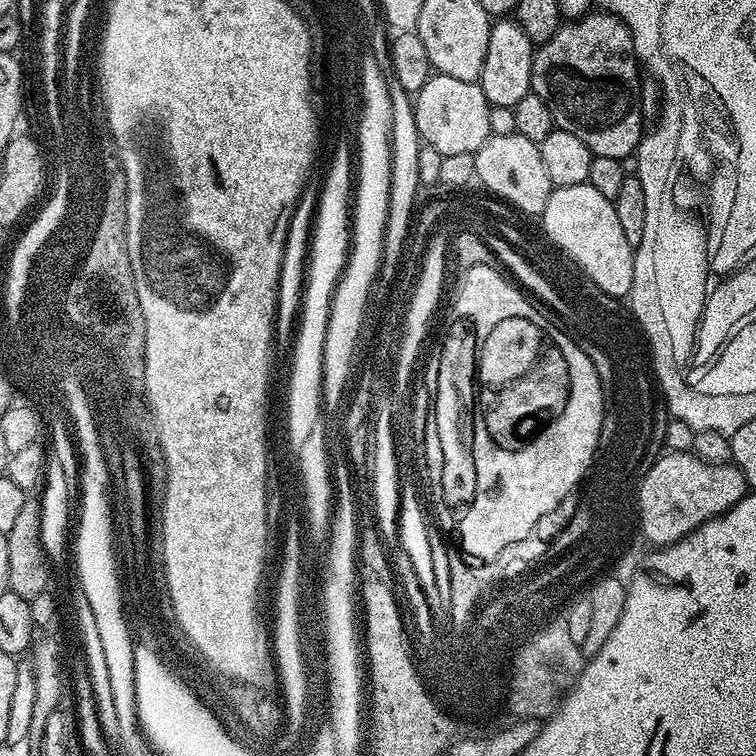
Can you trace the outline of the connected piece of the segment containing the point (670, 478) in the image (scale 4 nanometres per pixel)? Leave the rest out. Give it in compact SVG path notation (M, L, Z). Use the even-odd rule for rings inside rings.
M691 450L665 451L663 455L652 465L648 464L638 480L643 489L640 504L643 508L644 528L654 540L673 540L676 544L695 528L701 528L707 520L730 511L750 491L742 470L738 470L731 462L711 464Z

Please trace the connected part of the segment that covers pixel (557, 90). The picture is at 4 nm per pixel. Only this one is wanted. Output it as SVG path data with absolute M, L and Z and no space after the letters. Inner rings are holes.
M593 10L582 18L561 23L560 29L545 44L535 49L532 58L532 92L538 94L546 106L550 106L550 114L557 128L570 130L570 134L586 142L593 156L620 161L635 153L646 132L646 108L642 103L640 72L642 68L626 22L622 22L613 12Z

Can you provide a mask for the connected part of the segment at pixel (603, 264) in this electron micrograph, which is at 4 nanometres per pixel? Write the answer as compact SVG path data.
M587 183L553 188L546 202L546 210L542 213L543 220L542 232L546 235L552 233L561 245L573 252L570 256L573 262L606 294L623 298L631 293L634 249L630 242L626 242L626 234L622 234L613 201L602 198L602 194Z

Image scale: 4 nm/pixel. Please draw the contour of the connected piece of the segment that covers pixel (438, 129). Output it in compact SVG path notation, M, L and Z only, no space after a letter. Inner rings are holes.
M433 74L426 86L422 86L422 90L415 93L414 107L421 141L434 146L443 157L467 152L474 154L488 141L490 105L479 83L458 82L458 78Z

